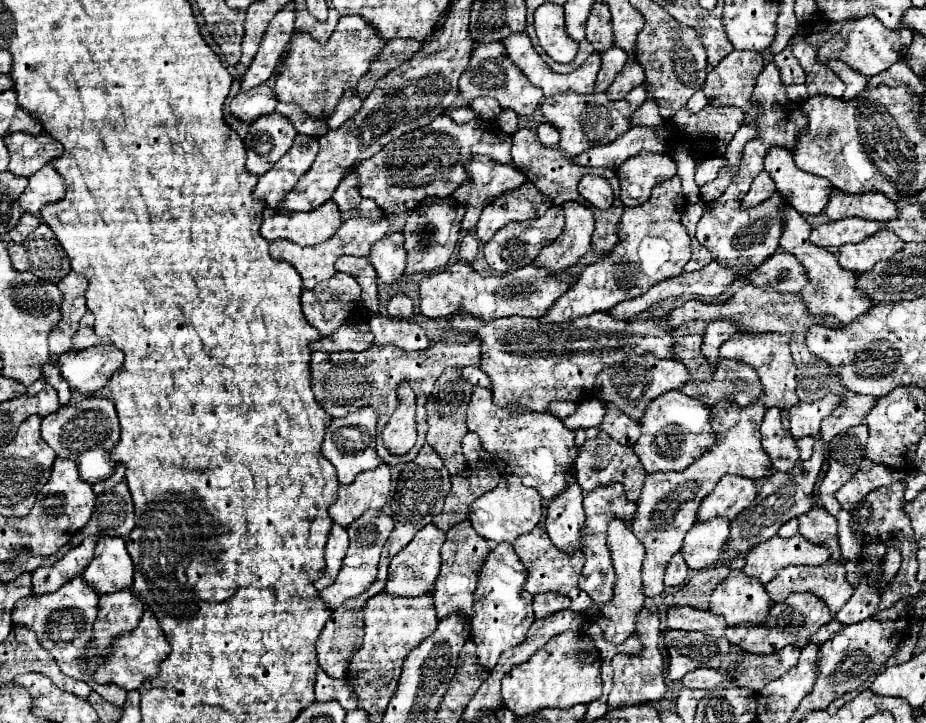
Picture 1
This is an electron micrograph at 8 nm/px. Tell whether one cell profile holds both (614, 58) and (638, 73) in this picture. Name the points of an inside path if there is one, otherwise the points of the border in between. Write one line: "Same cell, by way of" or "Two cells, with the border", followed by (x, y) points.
Two cells, with the border (606, 91), (610, 87), (610, 84), (612, 84), (612, 82), (616, 79), (618, 72), (622, 70), (624, 64), (627, 64), (629, 55)

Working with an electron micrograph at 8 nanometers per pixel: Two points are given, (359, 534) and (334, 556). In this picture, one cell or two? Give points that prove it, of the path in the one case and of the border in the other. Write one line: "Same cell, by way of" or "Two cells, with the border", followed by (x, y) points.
Two cells, with the border (319, 591), (331, 586), (338, 577), (342, 560), (345, 558), (349, 548), (347, 529)

